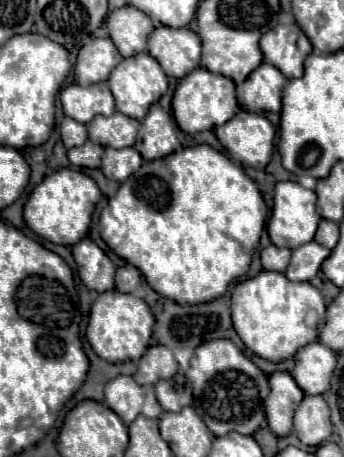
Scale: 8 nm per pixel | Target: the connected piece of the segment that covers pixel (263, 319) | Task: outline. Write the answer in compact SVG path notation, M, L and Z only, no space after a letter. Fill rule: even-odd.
M262 271L256 277L238 283L236 289L232 291L232 305L230 307L232 307L234 329L240 335L240 339L244 341L244 345L252 353L256 353L258 357L274 361L274 363L294 357L294 353L300 347L316 341L318 339L318 325L324 319L324 311L326 311L326 303L316 287L312 287L310 283L292 283L290 279L286 279L284 273L276 273L276 271Z

